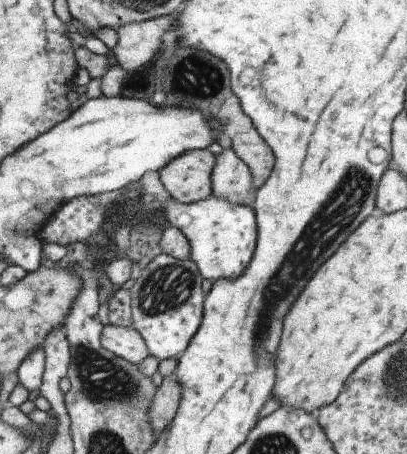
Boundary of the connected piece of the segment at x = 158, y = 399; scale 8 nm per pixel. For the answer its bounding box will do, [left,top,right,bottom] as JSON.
[148,373,180,431]

